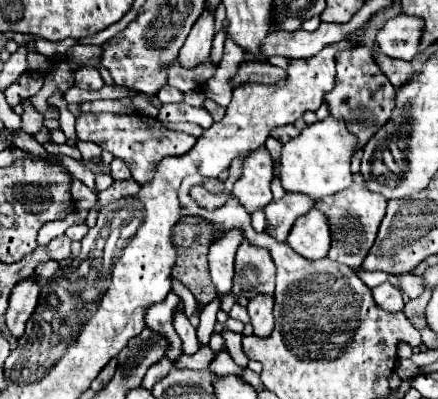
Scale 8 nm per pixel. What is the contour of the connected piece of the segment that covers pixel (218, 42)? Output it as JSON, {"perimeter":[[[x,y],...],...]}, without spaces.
{"perimeter":[[[221,29],[221,31],[215,35],[215,39],[213,39],[212,42],[212,50],[209,60],[214,65],[218,65],[222,59],[223,41],[225,41],[225,33],[223,33],[223,29]]]}

